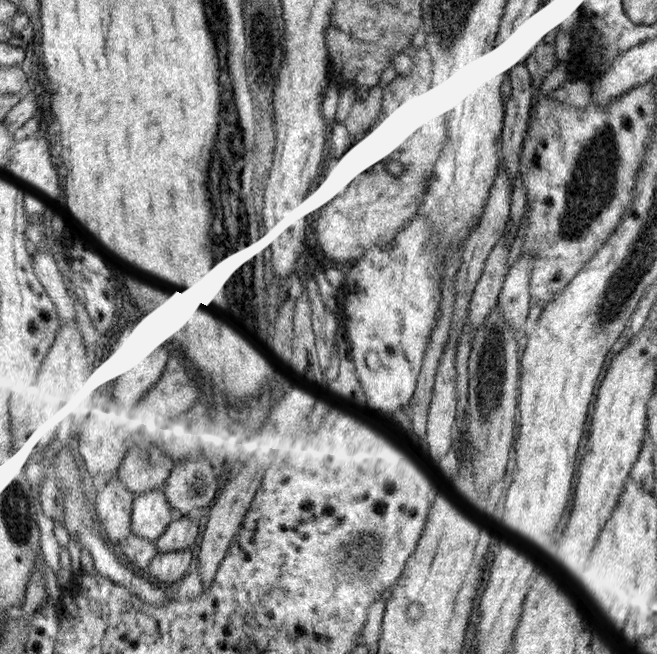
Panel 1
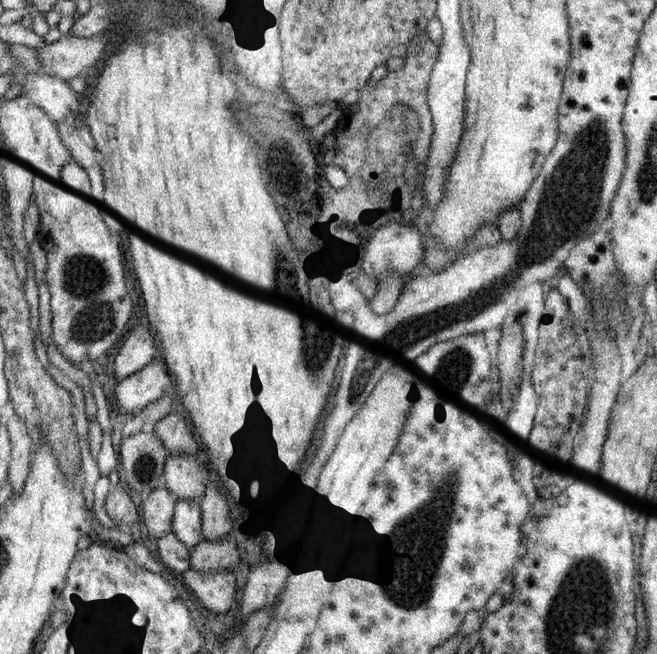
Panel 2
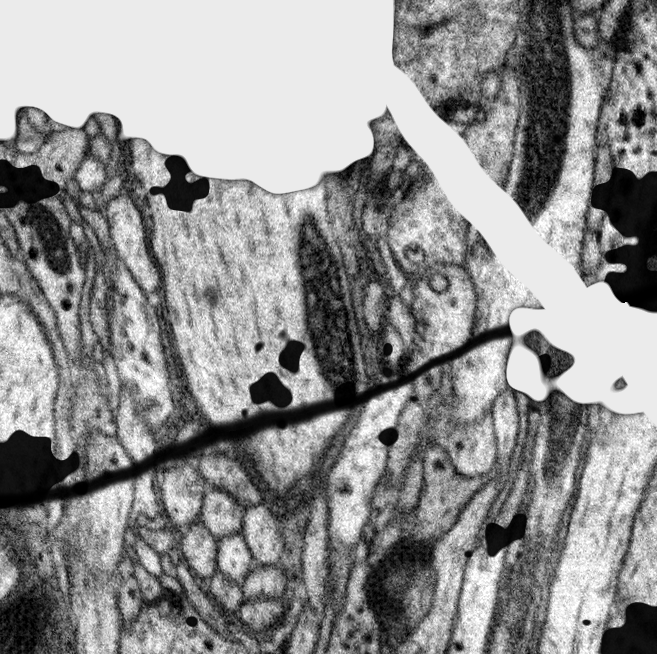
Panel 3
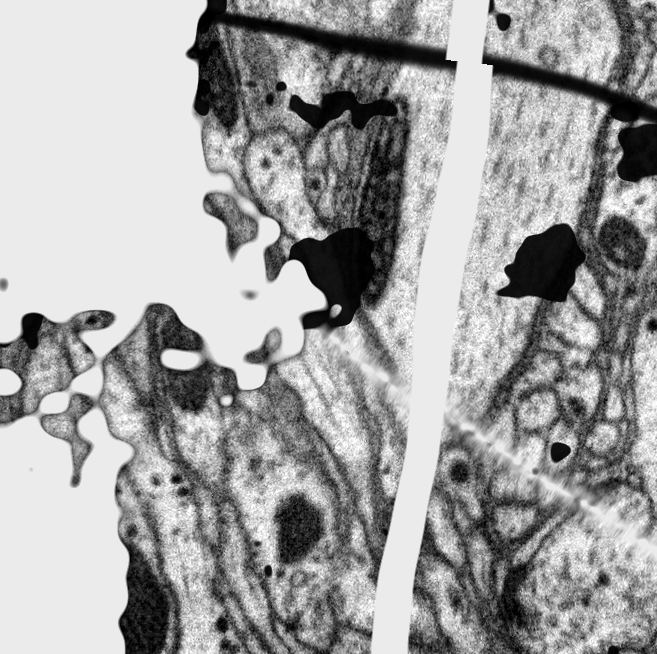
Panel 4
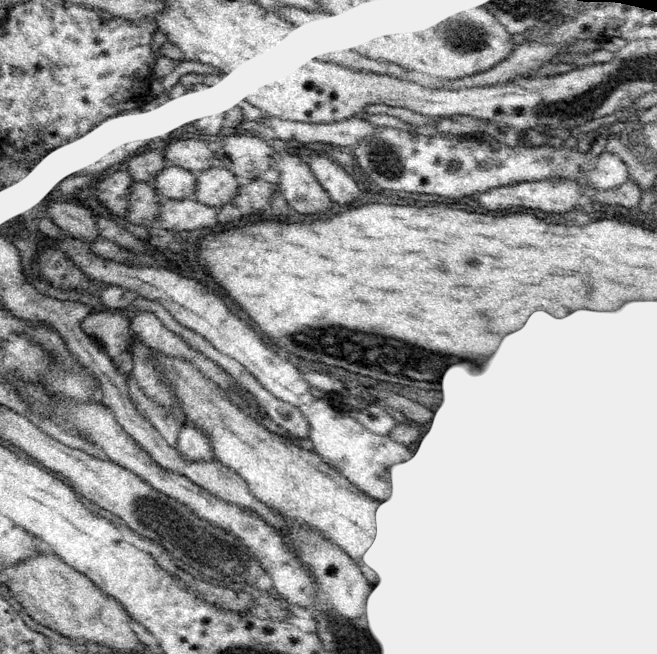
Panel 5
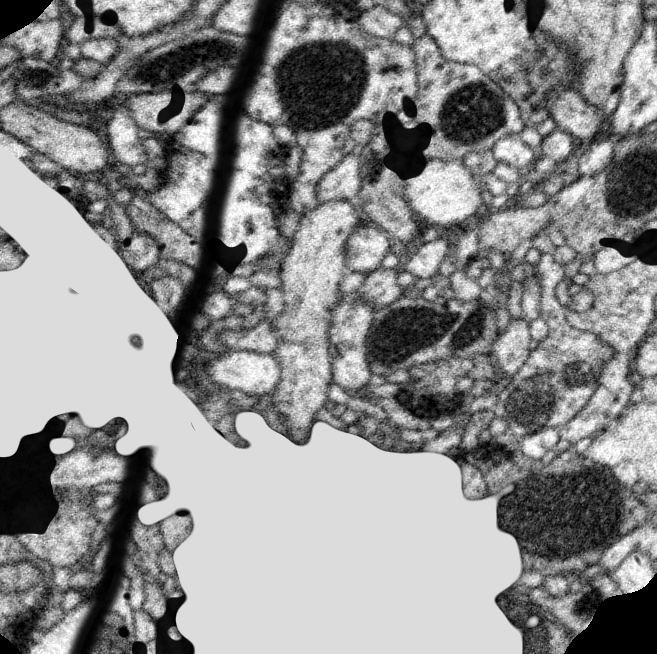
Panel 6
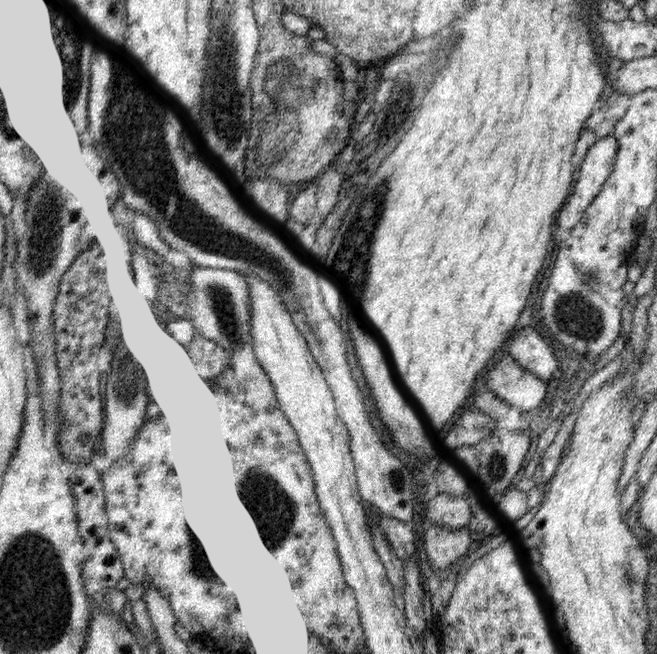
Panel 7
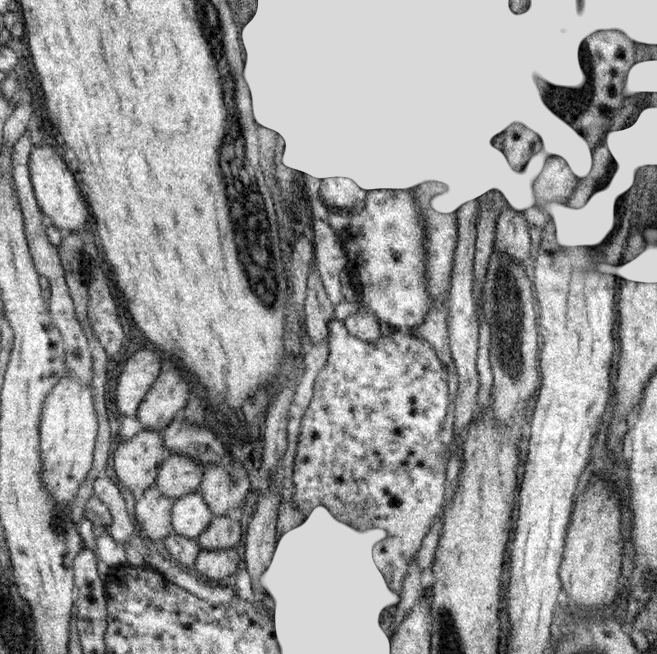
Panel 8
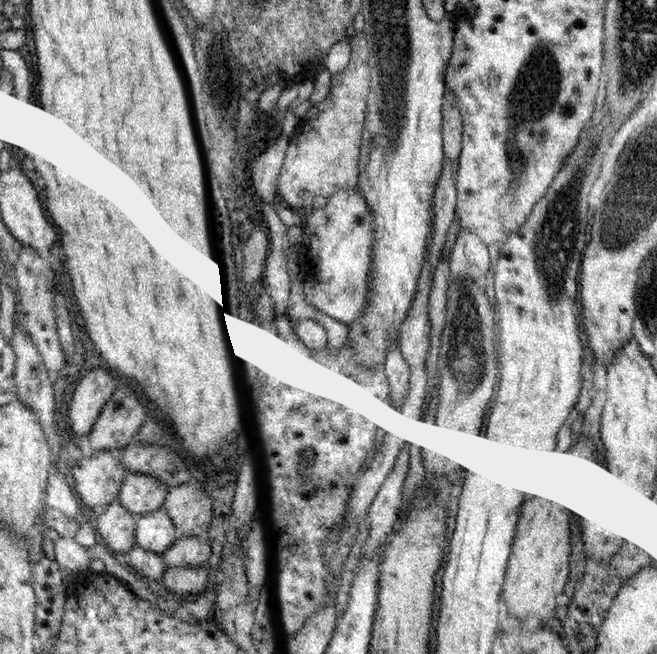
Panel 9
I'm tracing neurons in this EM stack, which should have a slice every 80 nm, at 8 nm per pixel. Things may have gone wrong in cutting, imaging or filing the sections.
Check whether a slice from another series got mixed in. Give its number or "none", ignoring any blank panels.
6

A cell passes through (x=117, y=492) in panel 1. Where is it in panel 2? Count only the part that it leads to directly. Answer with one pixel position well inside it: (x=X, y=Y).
(x=156, y=512)

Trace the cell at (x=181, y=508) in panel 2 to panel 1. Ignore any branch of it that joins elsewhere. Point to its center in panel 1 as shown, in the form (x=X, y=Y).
(x=150, y=516)

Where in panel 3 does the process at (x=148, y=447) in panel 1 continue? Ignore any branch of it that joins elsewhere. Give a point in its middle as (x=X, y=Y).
(x=220, y=513)

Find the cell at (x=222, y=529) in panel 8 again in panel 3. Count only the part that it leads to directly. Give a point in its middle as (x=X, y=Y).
(x=268, y=582)

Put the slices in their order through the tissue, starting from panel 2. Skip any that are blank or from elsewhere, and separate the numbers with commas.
2, 7, 4, 5, 3, 9, 8, 1

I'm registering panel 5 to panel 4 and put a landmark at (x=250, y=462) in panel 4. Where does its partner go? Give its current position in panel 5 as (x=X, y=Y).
(x=96, y=439)

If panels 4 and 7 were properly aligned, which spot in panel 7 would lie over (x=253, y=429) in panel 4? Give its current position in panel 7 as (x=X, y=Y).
(x=226, y=412)

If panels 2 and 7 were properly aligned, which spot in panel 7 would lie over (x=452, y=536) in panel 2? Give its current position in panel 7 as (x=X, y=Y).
(x=175, y=512)

